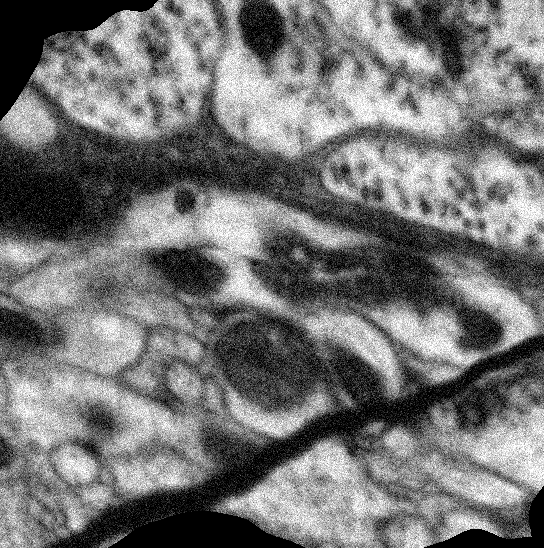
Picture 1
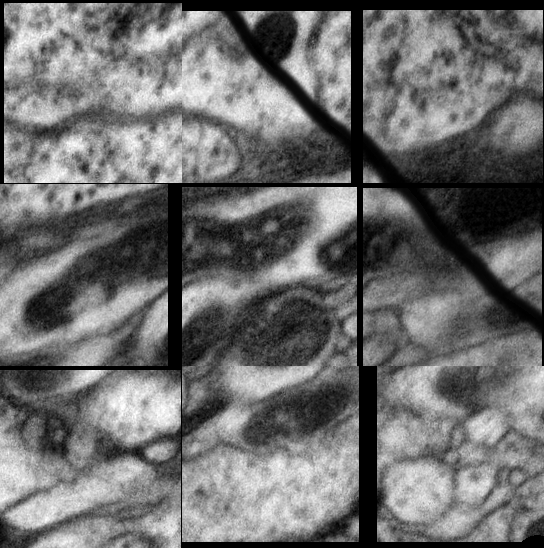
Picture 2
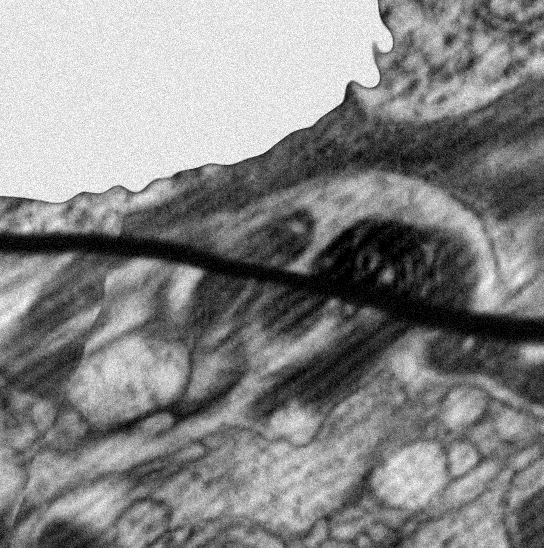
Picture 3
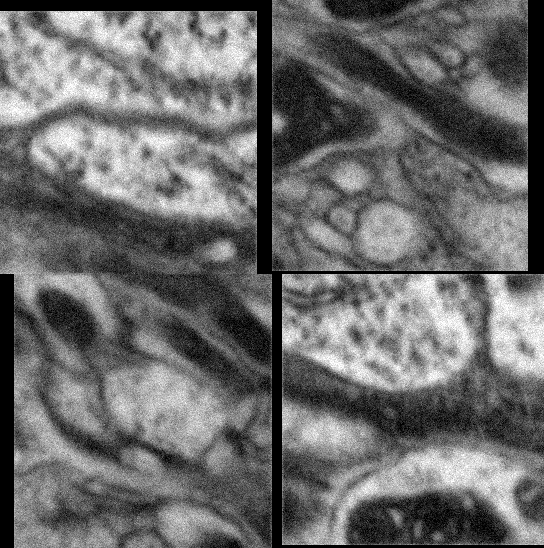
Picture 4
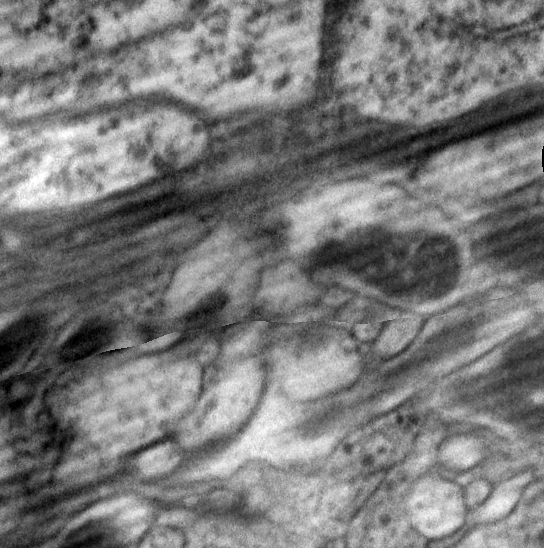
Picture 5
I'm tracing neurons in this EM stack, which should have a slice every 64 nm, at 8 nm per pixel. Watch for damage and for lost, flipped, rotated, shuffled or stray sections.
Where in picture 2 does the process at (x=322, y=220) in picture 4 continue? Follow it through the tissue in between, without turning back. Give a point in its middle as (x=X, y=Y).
(x=457, y=521)

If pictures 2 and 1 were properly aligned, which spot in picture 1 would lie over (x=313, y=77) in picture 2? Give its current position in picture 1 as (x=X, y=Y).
(x=220, y=64)

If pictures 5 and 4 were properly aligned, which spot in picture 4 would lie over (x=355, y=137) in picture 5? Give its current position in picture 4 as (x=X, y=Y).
(x=452, y=403)

